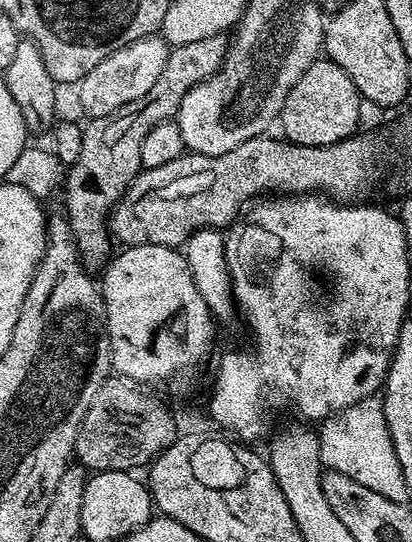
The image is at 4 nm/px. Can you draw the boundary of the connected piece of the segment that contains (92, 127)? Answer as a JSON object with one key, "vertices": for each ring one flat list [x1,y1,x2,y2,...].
{"vertices":[[223,34,202,37,202,41,190,41,190,45,171,48,162,75,142,97,122,105,109,116,89,118,83,124,82,153,78,153,78,161,67,168,68,180,64,183,62,207,67,212,80,261,86,268,103,268,113,254,110,216,116,202,142,170,142,141,146,133,150,133,154,125,167,123,175,116,182,105,182,97,186,97,194,85,206,81,218,70,229,46,229,36]]}

